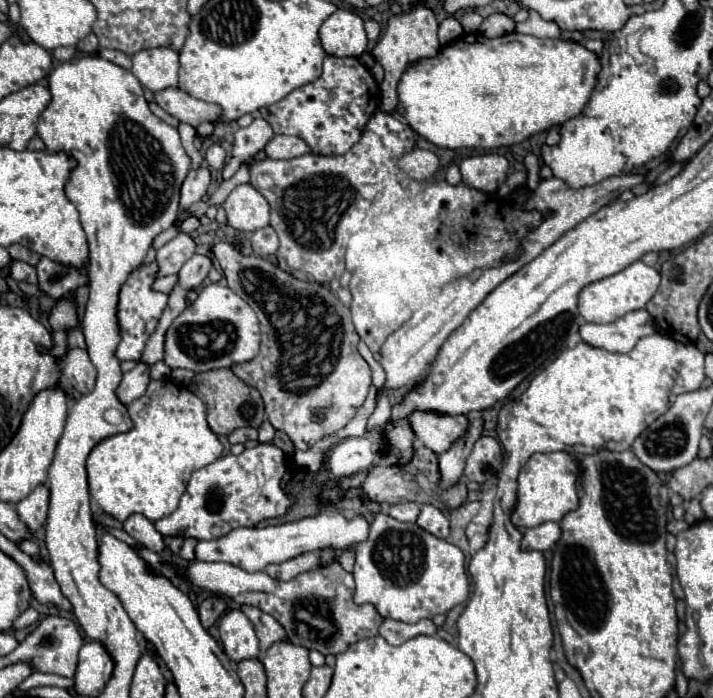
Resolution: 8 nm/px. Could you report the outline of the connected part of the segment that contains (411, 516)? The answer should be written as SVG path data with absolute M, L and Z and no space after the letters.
M403 502L403 504L395 504L391 508L391 516L401 520L401 522L415 522L419 516L419 506L415 502Z

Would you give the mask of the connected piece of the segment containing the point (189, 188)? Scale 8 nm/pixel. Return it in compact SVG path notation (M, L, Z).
M199 166L197 170L189 170L183 186L181 186L181 208L187 208L199 202L209 188L211 170L207 166Z

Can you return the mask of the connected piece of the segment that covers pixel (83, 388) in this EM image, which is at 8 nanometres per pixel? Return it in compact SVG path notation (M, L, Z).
M73 348L61 362L61 374L73 384L73 388L81 394L87 394L95 386L97 370L89 360L87 352L81 348Z

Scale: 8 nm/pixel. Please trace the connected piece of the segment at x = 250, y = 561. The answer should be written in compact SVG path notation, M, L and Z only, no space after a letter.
M323 510L315 518L303 518L297 522L285 522L285 524L265 526L265 528L235 528L221 538L199 542L195 546L195 556L197 560L229 562L247 572L257 572L257 570L265 570L267 564L281 564L303 552L323 550L323 548L343 550L347 546L355 546L363 542L367 534L369 534L369 522L363 516L345 518L341 512Z

